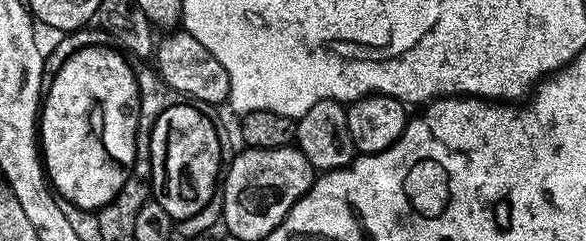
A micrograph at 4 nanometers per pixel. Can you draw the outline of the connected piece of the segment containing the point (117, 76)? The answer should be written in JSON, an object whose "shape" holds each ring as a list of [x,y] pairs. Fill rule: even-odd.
{"shape":[[[105,44],[88,46],[72,54],[52,80],[51,89],[44,93],[40,106],[40,152],[49,184],[61,200],[89,211],[103,209],[112,203],[134,168],[136,121],[131,106],[138,96],[135,70],[132,65],[130,69],[130,61],[117,48],[108,48]]]}

